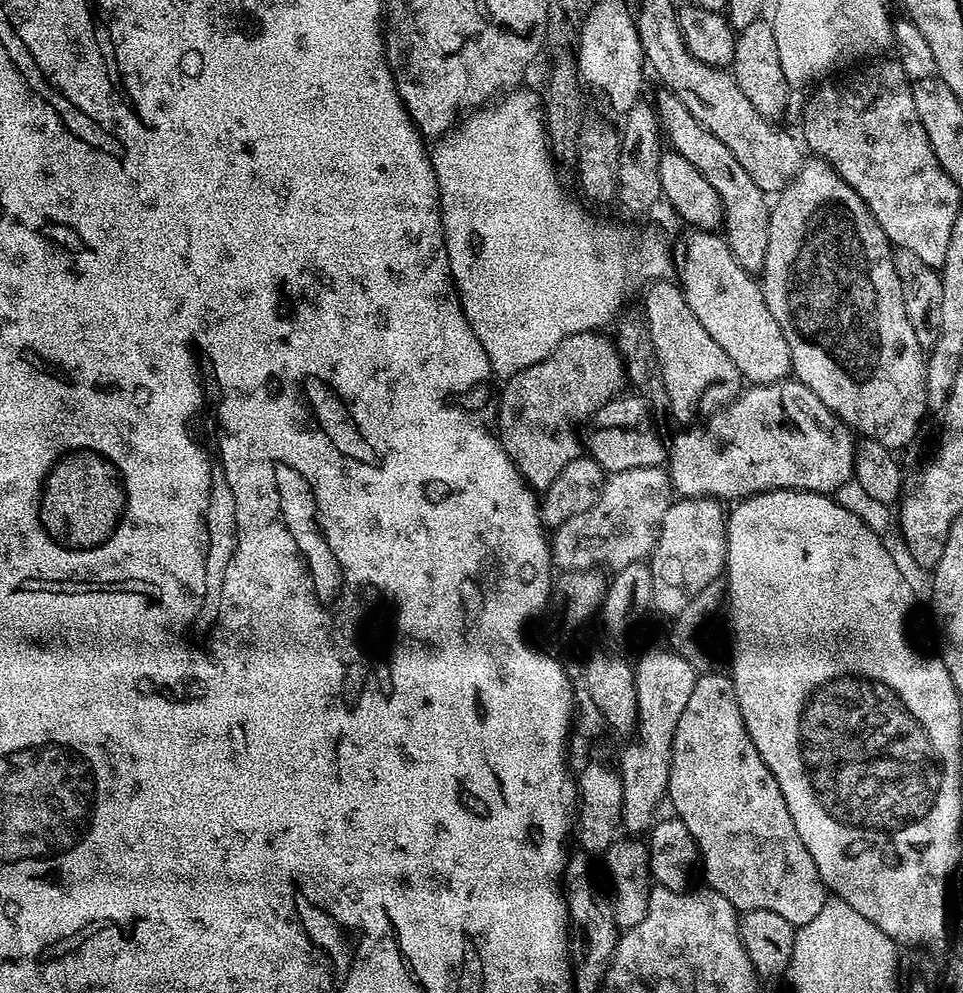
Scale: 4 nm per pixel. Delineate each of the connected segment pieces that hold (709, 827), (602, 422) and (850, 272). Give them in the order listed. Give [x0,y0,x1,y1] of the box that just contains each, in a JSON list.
[[666,670,826,926],[586,394,668,473],[762,158,930,450]]

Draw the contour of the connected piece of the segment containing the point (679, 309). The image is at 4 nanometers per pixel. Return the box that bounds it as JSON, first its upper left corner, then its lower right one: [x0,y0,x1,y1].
[642,278,742,426]

